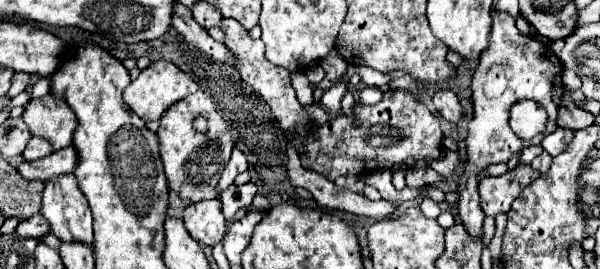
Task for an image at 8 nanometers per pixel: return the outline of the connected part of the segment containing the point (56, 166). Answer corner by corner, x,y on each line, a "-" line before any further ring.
66,147
60,151
54,151
52,155
38,159
38,161
22,161
18,163
18,173
26,179
40,179
40,181
48,181
52,177
60,177
60,175
70,175
72,169
76,169
76,161
78,161
78,153
74,147

